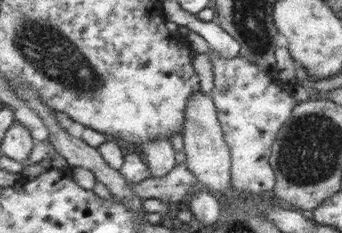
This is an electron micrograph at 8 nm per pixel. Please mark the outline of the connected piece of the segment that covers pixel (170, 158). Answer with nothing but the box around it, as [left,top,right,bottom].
[137,138,176,178]

